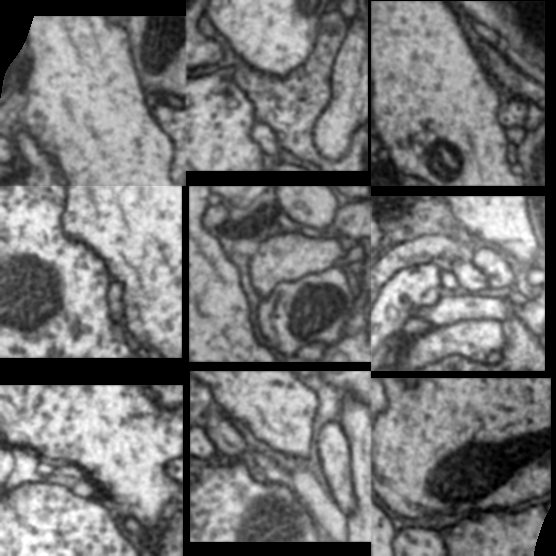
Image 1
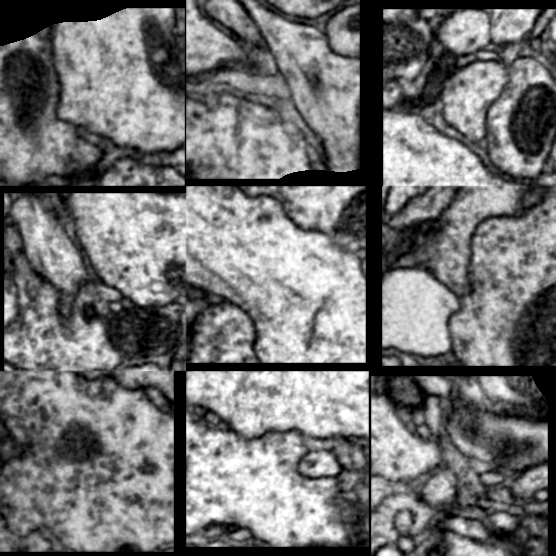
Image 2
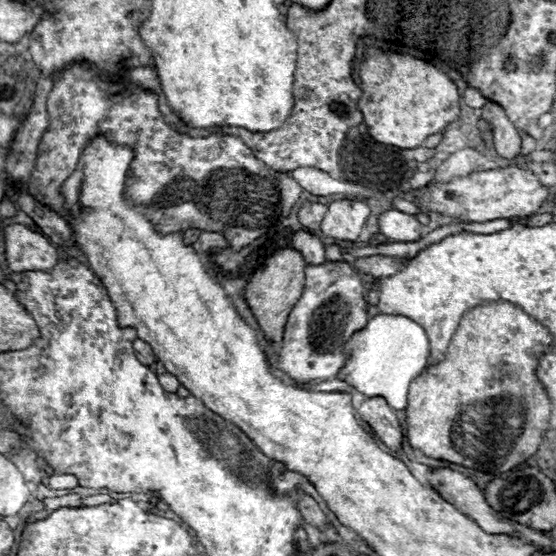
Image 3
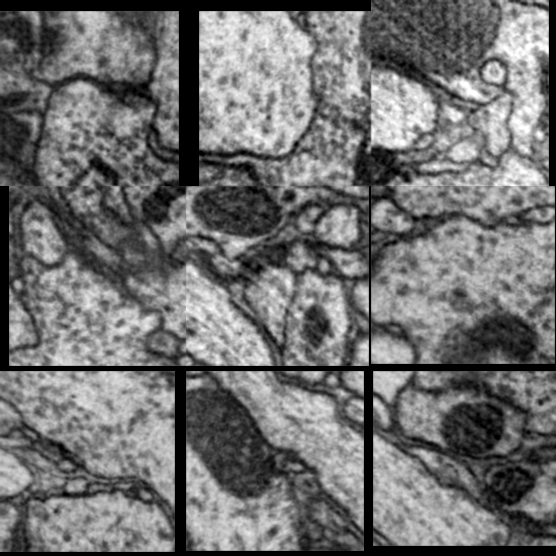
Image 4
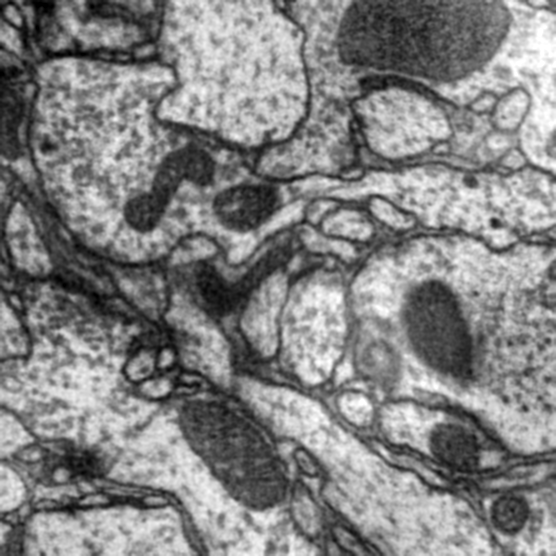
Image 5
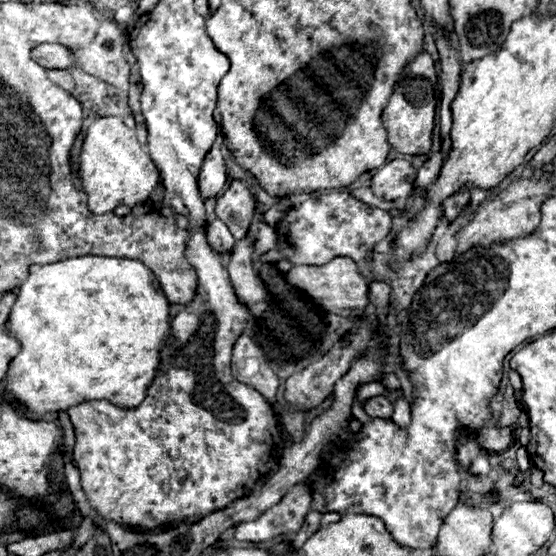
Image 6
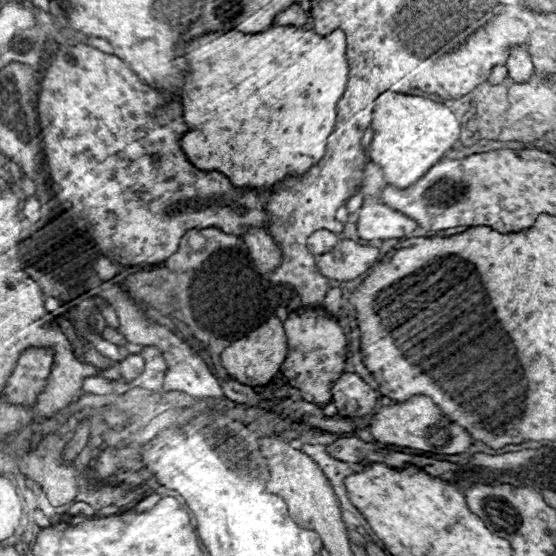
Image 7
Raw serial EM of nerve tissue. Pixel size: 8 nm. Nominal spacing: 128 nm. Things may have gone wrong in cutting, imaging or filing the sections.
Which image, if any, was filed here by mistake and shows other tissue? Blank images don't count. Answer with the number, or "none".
none

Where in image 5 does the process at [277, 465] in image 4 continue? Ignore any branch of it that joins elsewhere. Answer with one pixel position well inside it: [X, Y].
[307, 464]

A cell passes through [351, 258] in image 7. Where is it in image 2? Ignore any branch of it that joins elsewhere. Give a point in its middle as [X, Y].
[513, 20]

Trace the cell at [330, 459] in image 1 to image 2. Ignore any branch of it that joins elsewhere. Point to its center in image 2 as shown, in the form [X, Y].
[226, 8]

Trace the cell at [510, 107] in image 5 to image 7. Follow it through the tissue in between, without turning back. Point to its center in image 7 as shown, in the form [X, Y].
[519, 66]

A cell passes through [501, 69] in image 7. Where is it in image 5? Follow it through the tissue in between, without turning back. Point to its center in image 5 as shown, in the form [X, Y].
[488, 103]

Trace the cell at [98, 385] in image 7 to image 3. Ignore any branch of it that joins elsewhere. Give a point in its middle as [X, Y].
[169, 382]

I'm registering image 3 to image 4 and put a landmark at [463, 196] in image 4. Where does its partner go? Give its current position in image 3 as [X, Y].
[466, 206]

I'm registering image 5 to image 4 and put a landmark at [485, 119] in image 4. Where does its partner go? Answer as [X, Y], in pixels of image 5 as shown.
[498, 126]

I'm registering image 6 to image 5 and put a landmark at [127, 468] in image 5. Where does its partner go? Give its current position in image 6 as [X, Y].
[485, 405]

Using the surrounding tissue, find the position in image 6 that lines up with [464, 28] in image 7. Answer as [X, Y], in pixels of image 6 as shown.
[5, 114]

